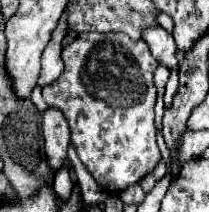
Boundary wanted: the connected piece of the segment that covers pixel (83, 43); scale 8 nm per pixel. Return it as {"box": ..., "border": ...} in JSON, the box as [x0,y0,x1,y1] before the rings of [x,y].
{"box":[42,32,162,192],"border":[[[86,32],[76,38],[70,46],[62,50],[64,72],[58,80],[42,88],[44,100],[48,106],[54,106],[64,112],[70,132],[72,146],[78,152],[78,158],[94,180],[108,192],[120,192],[130,184],[136,184],[148,172],[152,172],[162,160],[156,144],[156,126],[154,126],[154,104],[156,104],[156,86],[154,70],[158,68],[156,58],[150,54],[148,44],[140,40],[130,40],[124,32]]]}

